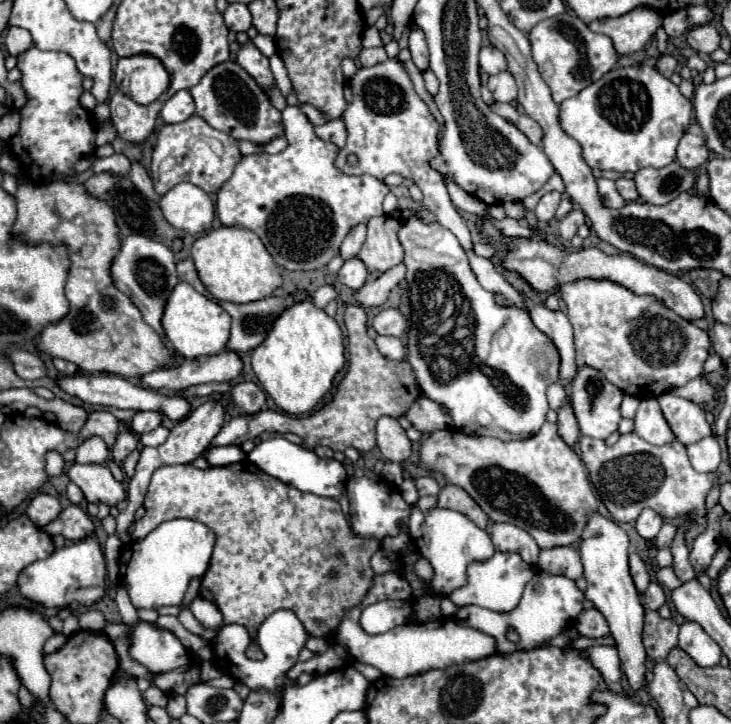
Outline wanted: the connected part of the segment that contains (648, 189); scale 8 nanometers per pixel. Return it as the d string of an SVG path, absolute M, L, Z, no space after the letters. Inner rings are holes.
M670 163L662 169L644 167L634 173L634 183L640 193L640 199L652 205L666 205L670 203L678 193L684 193L692 189L694 175L680 167L680 163Z

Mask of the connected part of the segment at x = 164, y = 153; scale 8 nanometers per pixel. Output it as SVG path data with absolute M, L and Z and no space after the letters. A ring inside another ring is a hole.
M192 115L184 123L164 125L158 131L158 141L152 153L152 179L158 195L168 193L174 185L188 181L206 193L218 193L220 187L230 179L234 165L242 159L238 139L224 135L210 127L202 117Z

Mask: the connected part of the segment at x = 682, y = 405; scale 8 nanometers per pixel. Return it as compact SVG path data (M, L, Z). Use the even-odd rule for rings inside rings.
M664 393L658 397L658 403L662 407L662 413L676 435L676 439L684 445L696 443L708 435L712 435L712 429L704 417L704 407L696 405L688 399L676 397L672 393Z

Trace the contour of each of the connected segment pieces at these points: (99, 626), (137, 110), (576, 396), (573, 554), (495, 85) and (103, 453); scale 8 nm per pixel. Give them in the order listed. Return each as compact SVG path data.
M88 609L86 613L82 613L78 617L78 623L82 629L86 631L102 631L106 621L104 621L104 615L98 611L98 609Z
M116 93L108 101L110 111L112 111L112 123L118 131L118 135L126 143L134 143L134 145L144 143L148 139L148 135L154 131L154 125L156 125L163 104L162 95L152 105L146 105L146 107L136 105L122 93Z
M580 367L570 389L570 401L572 401L572 409L580 425L580 433L594 437L594 439L606 439L610 433L614 433L622 419L620 417L622 399L624 399L624 391L612 385L600 371L592 367Z
M574 545L542 549L538 569L544 573L550 573L550 575L564 575L568 579L578 579L578 577L582 577L580 553Z
M500 71L496 75L490 75L488 89L492 91L494 99L500 103L512 103L512 101L516 101L516 95L518 95L516 81L512 79L512 75L508 71Z
M90 437L76 449L78 463L100 463L102 465L108 459L110 459L110 453L100 437Z

